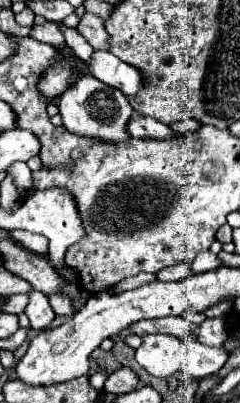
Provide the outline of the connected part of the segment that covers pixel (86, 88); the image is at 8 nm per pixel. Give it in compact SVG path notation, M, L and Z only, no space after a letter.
M82 75L74 85L70 85L60 97L58 97L58 109L62 115L62 123L70 133L84 135L84 137L94 137L94 139L104 139L104 141L126 141L130 135L126 133L126 123L134 109L130 107L126 95L122 91L104 85L102 81L94 79L92 75Z

